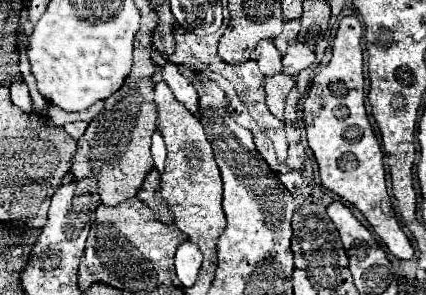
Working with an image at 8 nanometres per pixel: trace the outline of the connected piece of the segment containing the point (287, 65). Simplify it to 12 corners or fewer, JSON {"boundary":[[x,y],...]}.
{"boundary":[[294,44],[282,56],[282,72],[296,76],[312,62],[314,52]]}

